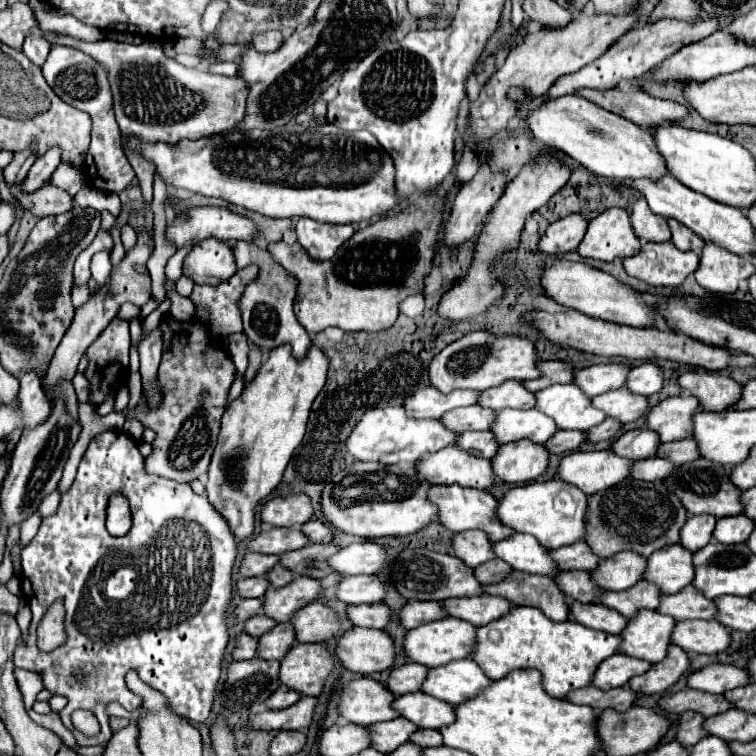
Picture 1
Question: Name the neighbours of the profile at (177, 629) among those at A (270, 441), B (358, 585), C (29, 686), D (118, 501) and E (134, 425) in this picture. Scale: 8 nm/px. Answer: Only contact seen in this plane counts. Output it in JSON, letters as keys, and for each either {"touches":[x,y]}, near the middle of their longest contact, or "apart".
{"A":{"touches":[224,520]},"B":"apart","C":{"touches":[35,673]},"D":{"touches":[130,512]},"E":{"touches":[129,435]}}

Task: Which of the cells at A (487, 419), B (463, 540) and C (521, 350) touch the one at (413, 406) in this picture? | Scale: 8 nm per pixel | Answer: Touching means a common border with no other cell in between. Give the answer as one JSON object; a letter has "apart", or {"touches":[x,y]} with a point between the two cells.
{"A":{"touches":[457,408]},"B":"apart","C":{"touches":[453,390]}}

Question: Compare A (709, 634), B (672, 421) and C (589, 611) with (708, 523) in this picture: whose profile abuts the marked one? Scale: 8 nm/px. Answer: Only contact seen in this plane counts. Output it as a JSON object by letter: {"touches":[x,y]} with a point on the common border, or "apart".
{"A":"apart","B":"apart","C":"apart"}

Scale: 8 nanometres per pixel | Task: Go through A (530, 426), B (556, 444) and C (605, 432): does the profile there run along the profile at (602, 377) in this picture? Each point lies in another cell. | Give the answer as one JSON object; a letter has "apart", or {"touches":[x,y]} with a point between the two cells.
{"A":"apart","B":"apart","C":"apart"}

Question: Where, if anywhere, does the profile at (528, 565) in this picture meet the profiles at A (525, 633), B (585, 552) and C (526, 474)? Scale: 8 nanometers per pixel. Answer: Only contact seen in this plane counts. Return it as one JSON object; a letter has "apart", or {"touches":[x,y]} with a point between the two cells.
{"A":"apart","B":{"touches":[555,560]},"C":"apart"}

